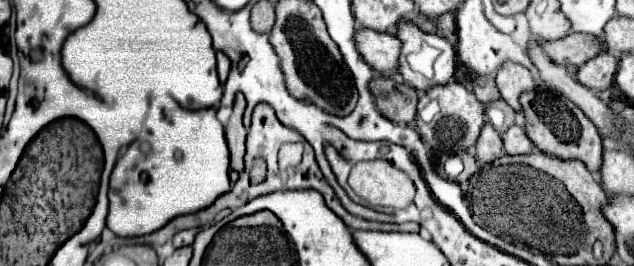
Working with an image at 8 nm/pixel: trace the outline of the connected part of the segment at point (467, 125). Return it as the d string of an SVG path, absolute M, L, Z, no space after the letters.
M449 81L447 85L429 89L427 95L419 101L419 109L423 109L433 99L439 101L439 113L429 123L417 119L421 139L427 141L427 145L433 151L443 151L447 155L455 155L459 151L473 151L479 131L485 125L485 105L475 97L473 91L469 91L465 85L461 85L457 81Z

